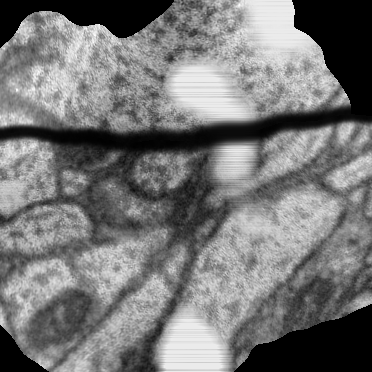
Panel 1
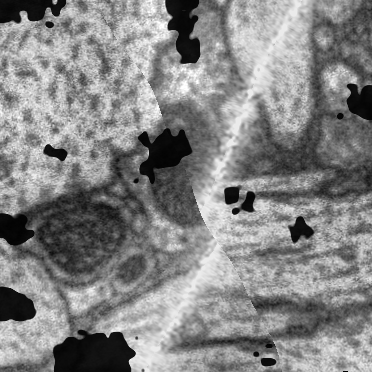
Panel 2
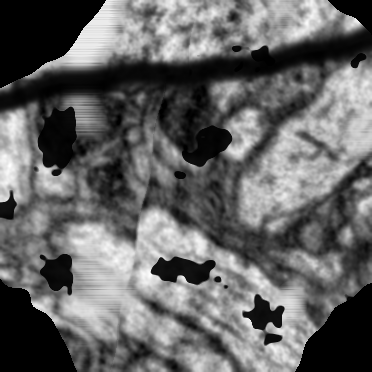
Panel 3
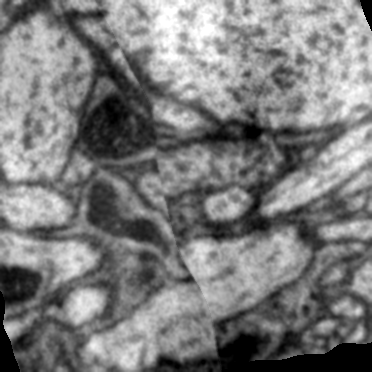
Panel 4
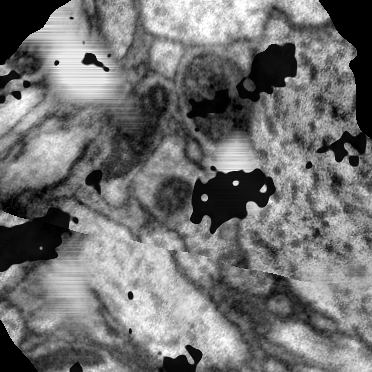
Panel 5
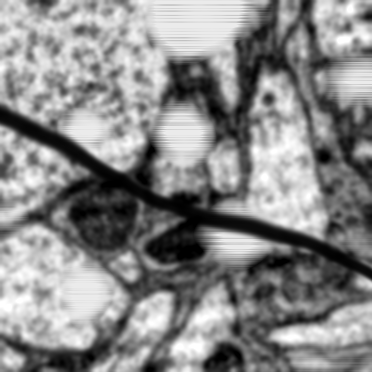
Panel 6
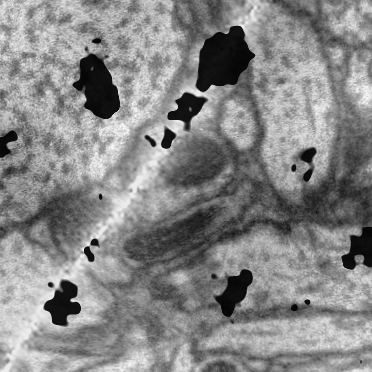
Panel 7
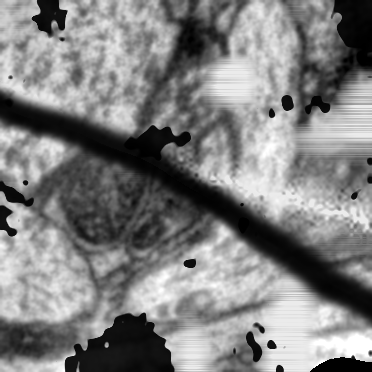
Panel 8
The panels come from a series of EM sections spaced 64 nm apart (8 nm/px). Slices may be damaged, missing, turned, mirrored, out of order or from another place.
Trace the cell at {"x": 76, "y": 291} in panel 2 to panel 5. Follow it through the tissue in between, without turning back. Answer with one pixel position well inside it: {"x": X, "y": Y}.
{"x": 163, "y": 56}

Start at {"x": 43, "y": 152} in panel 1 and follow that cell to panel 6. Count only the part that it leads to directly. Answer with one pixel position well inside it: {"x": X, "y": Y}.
{"x": 34, "y": 285}

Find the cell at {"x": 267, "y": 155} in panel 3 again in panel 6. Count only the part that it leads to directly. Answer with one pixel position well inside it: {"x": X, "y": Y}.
{"x": 285, "y": 196}

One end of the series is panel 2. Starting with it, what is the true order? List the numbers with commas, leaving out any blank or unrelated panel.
2, 8, 3, 7, 5, 6, 4, 1

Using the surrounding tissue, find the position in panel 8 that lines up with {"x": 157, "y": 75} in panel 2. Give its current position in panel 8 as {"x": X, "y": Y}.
{"x": 142, "y": 113}

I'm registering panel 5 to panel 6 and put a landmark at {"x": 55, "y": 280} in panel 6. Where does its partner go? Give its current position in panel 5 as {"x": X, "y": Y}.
{"x": 203, "y": 4}

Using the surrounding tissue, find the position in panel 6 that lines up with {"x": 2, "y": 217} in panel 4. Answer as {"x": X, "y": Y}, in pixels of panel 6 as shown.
{"x": 159, "y": 345}

